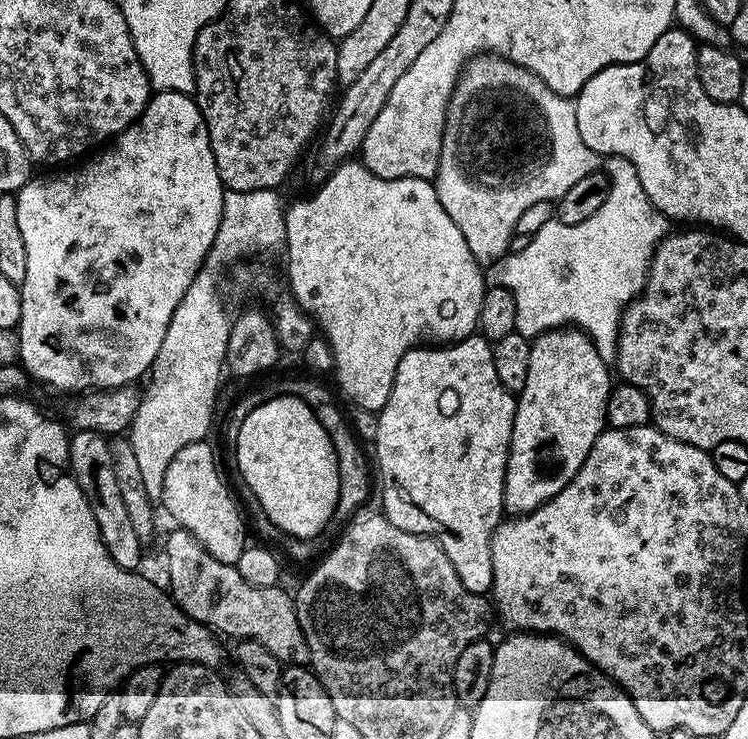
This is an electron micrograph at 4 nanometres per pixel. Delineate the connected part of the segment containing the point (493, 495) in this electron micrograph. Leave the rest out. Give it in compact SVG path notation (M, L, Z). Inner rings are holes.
M479 334L467 336L465 340L457 340L449 343L447 346L417 346L411 348L407 354L402 358L402 362L398 362L398 374L394 374L394 386L390 390L390 398L386 398L386 406L380 409L376 420L376 456L374 452L374 464L378 469L378 480L384 483L384 508L382 508L383 515L387 516L388 521L394 526L398 526L407 532L413 532L419 536L431 536L433 540L439 542L442 550L446 554L446 558L450 558L450 566L454 566L454 574L458 574L458 578L462 582L462 586L466 586L466 590L470 590L479 596L491 593L492 579L494 578L494 570L492 569L492 535L497 526L500 525L502 517L505 515L504 511L504 479L506 478L506 462L508 461L508 447L512 441L512 427L514 426L514 414L516 413L517 397L506 390L506 386L502 386L502 382L498 382L498 374L494 370L494 354L492 353L492 346L489 341L485 340Z

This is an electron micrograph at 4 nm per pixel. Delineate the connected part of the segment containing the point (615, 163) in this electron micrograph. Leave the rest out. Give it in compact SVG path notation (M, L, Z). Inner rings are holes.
M609 156L606 164L606 202L602 202L592 217L586 218L586 222L578 222L578 226L566 226L554 218L531 236L532 241L526 250L507 253L487 265L486 280L491 287L505 288L514 294L514 303L518 306L518 334L535 338L552 328L578 328L592 339L598 354L612 362L616 359L616 343L624 308L644 289L652 255L669 231L670 224L652 205L650 198L646 198L646 190L642 190L642 182L638 182L638 174L625 156Z

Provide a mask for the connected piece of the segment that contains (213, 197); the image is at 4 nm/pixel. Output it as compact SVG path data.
M157 91L140 113L139 120L124 129L105 148L108 149L93 164L84 164L81 168L56 170L53 171L56 172L53 176L37 175L15 193L18 227L22 229L22 238L26 241L26 278L20 285L22 318L18 329L19 363L33 381L41 380L44 384L57 384L62 391L72 392L68 394L79 394L97 388L132 386L137 383L135 380L140 375L143 377L151 369L152 363L158 358L162 338L166 338L166 326L178 302L182 302L182 294L186 294L190 282L194 282L194 278L204 267L204 260L208 257L210 246L218 234L218 226L222 222L226 189L224 183L220 181L218 166L210 146L208 127L191 95Z

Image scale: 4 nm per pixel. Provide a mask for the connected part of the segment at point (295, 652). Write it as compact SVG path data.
M177 527L164 540L164 556L168 559L168 584L170 595L180 609L191 620L197 620L200 624L207 624L209 628L225 637L232 636L236 640L257 640L274 654L281 662L287 662L292 666L304 666L309 663L306 638L300 629L300 623L296 617L296 606L291 595L283 592L283 587L275 588L251 588L238 574L236 565L218 562L199 544L185 528Z

